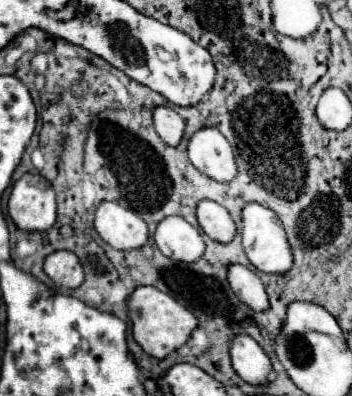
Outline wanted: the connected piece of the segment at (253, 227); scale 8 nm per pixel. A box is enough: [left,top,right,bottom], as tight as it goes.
[242,204,292,274]

